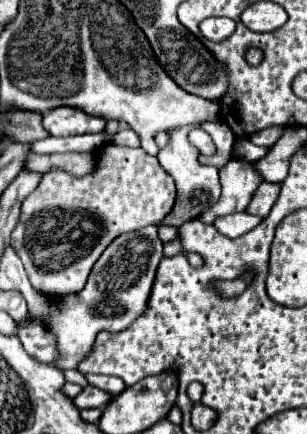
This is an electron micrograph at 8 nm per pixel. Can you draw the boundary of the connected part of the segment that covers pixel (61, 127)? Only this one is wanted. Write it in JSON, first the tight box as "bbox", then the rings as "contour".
{"bbox":[43,108,103,136],"contour":[[[55,108],[43,116],[43,126],[51,136],[71,136],[71,134],[93,134],[103,132],[103,118],[87,116],[77,108]]]}

